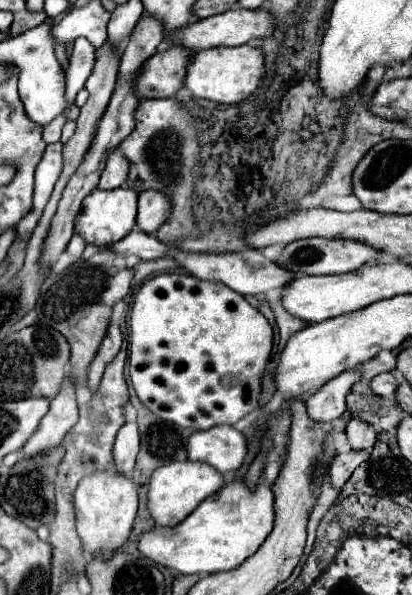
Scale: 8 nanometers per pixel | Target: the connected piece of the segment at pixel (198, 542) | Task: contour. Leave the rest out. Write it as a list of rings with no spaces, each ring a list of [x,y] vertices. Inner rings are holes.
[[[282,414],[276,420],[270,420],[268,428],[274,430],[274,448],[270,452],[270,460],[266,462],[262,484],[258,484],[258,490],[254,494],[246,490],[244,480],[228,478],[226,486],[218,494],[206,498],[188,518],[184,518],[184,522],[176,526],[154,526],[150,530],[144,530],[138,536],[138,550],[152,562],[180,574],[212,574],[232,570],[240,566],[250,554],[254,554],[272,530],[274,496],[270,484],[276,480],[282,466],[290,418]]]

